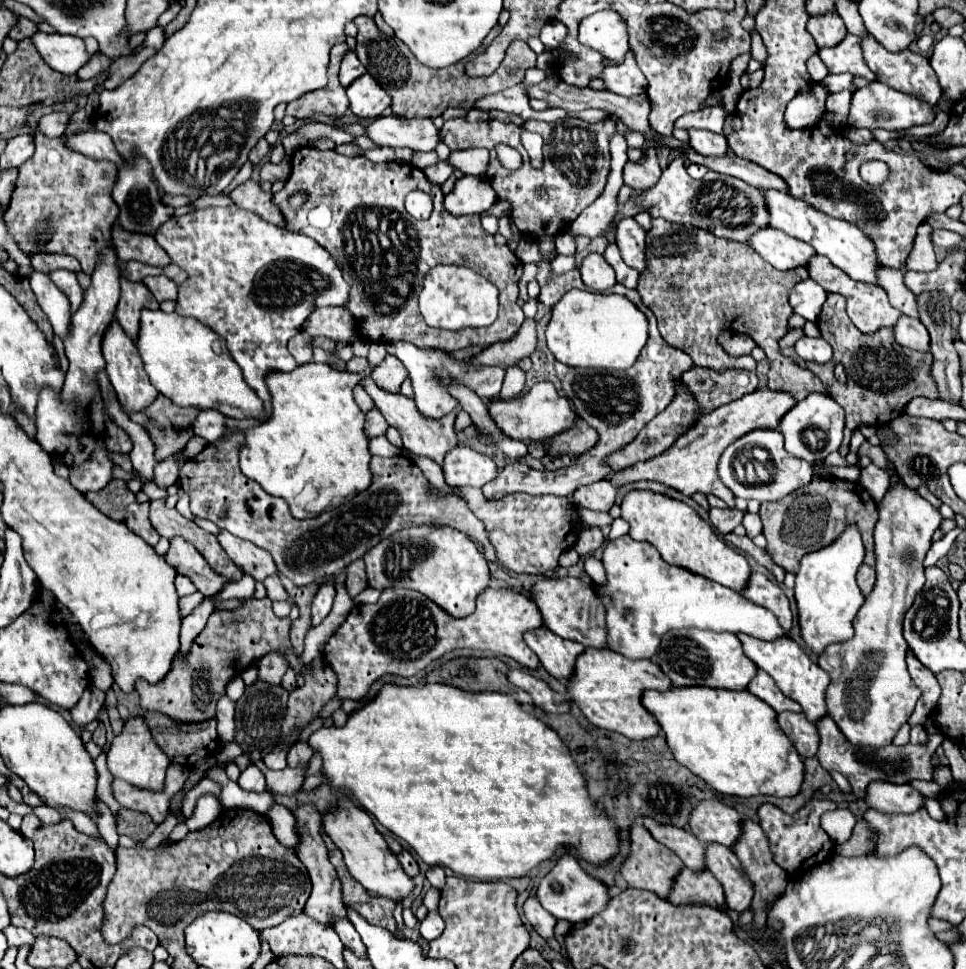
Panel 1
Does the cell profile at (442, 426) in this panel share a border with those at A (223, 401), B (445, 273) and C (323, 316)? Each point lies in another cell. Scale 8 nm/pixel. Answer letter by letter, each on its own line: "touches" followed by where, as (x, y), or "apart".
A: apart
B: apart
C: apart

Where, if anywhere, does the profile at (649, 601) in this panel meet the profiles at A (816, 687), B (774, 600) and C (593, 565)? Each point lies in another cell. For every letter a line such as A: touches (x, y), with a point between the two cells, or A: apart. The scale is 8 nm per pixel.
A: touches (760, 639)
B: touches (767, 609)
C: touches (605, 576)

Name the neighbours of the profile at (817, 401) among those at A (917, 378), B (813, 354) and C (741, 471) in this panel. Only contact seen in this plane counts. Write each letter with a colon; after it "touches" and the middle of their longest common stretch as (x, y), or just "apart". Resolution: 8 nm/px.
A: touches (844, 417)
B: apart
C: touches (789, 452)

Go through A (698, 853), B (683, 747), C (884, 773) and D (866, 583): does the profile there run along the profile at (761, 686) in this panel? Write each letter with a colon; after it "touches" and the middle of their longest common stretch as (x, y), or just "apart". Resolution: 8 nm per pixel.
A: apart
B: touches (763, 700)
C: apart
D: apart

